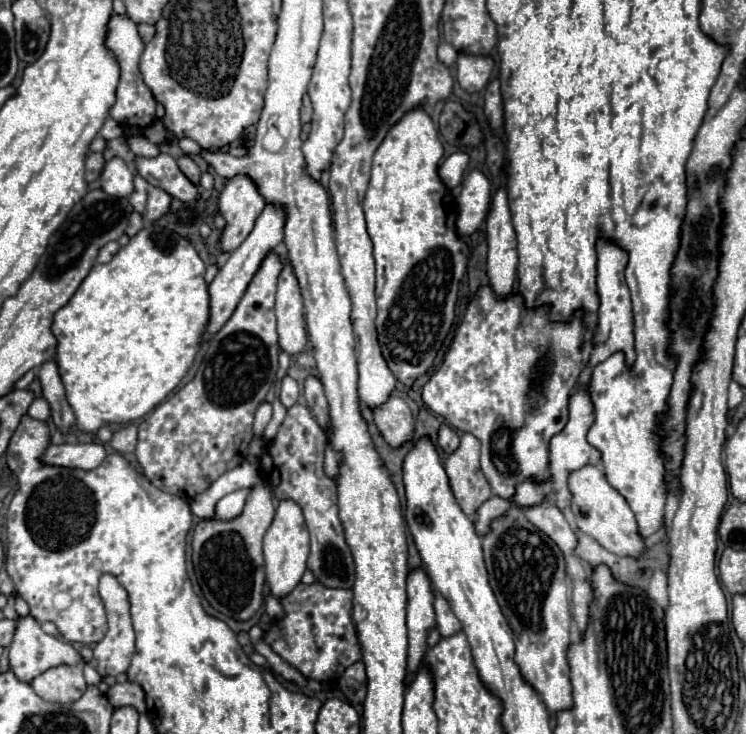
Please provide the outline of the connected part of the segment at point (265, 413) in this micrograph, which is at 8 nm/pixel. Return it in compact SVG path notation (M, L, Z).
M264 402L264 404L258 408L256 418L254 418L254 428L252 428L254 436L262 436L262 434L264 434L264 428L266 428L266 424L270 422L270 418L272 418L272 406L270 406L268 402Z

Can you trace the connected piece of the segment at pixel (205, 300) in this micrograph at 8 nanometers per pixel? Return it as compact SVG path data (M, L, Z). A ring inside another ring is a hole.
M146 224L146 226L148 228L142 228L134 238L130 238L130 242L126 246L122 246L118 250L118 254L108 264L94 264L92 270L88 272L88 276L78 286L78 290L74 292L74 296L68 300L68 304L62 306L54 314L52 332L58 340L56 362L58 362L60 376L62 376L64 388L66 388L66 398L68 398L72 410L76 412L76 424L82 432L96 432L104 424L122 424L122 422L138 420L144 414L148 414L154 406L158 406L180 384L180 380L190 370L194 356L202 344L202 336L206 332L208 320L210 320L210 294L208 294L208 284L204 282L206 264L202 262L202 258L194 250L194 246L186 238L182 238L180 234L176 234L168 228L162 228L158 224Z

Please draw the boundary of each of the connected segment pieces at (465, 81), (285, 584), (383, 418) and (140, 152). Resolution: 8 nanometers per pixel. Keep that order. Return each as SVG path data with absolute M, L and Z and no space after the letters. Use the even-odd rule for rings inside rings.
M462 54L458 56L458 84L466 92L480 92L492 78L494 60L490 56L472 56Z
M280 500L274 520L264 536L264 560L266 560L264 566L266 566L266 580L268 580L270 594L282 598L300 584L300 578L306 570L308 554L310 554L310 540L308 540L308 530L300 506L290 500Z
M390 396L386 404L374 410L374 422L390 448L400 448L414 436L412 412L408 404L398 396Z
M134 134L130 138L126 138L130 150L136 154L136 156L146 156L146 158L152 158L152 156L158 156L160 154L160 148L152 142L148 142L142 134Z

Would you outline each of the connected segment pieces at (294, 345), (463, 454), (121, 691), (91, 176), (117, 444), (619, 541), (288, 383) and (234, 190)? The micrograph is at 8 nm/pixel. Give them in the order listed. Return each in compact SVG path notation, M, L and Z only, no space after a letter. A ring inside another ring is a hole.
M284 262L284 268L278 276L276 318L278 318L280 348L288 354L302 352L306 346L304 300L290 262Z
M462 434L460 446L444 462L452 494L466 516L492 496L490 484L480 470L480 442L472 434Z
M124 682L124 684L114 684L110 690L108 690L108 700L112 702L112 706L115 709L128 706L128 698L132 696L138 696L142 700L142 704L134 704L130 700L130 706L136 708L136 710L142 714L142 712L147 711L147 706L145 702L145 693L142 692L142 688L138 684L132 684L132 682ZM112 694L112 696L110 696Z
M100 152L88 154L88 158L86 158L86 182L94 182L102 174L102 166L104 166L104 158Z
M128 424L128 426L124 426L124 428L120 428L120 430L114 432L114 436L110 440L110 446L116 452L128 454L128 452L134 452L136 440L138 440L138 428L134 424Z
M588 464L588 466L572 472L568 486L572 492L572 506L570 508L576 514L576 524L582 532L592 536L600 546L604 546L612 554L632 556L632 558L642 556L642 552L646 548L646 540L638 532L634 512L630 510L626 498L608 484L602 468Z
M286 376L286 378L282 380L282 388L280 388L280 402L282 402L286 408L290 408L290 406L296 404L298 394L300 394L300 388L298 388L296 380L292 380L290 376Z
M236 174L228 180L220 192L220 212L228 222L220 236L222 250L236 250L246 240L264 206L266 202L252 178Z

